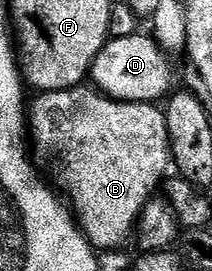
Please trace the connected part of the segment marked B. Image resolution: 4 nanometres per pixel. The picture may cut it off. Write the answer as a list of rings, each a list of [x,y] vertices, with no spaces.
[[[85,84],[70,90],[47,90],[36,97],[27,110],[27,134],[36,161],[49,169],[52,185],[67,199],[91,245],[101,252],[127,245],[134,237],[149,199],[166,181],[169,166],[171,170],[169,129],[164,109],[152,102],[117,102]]]

